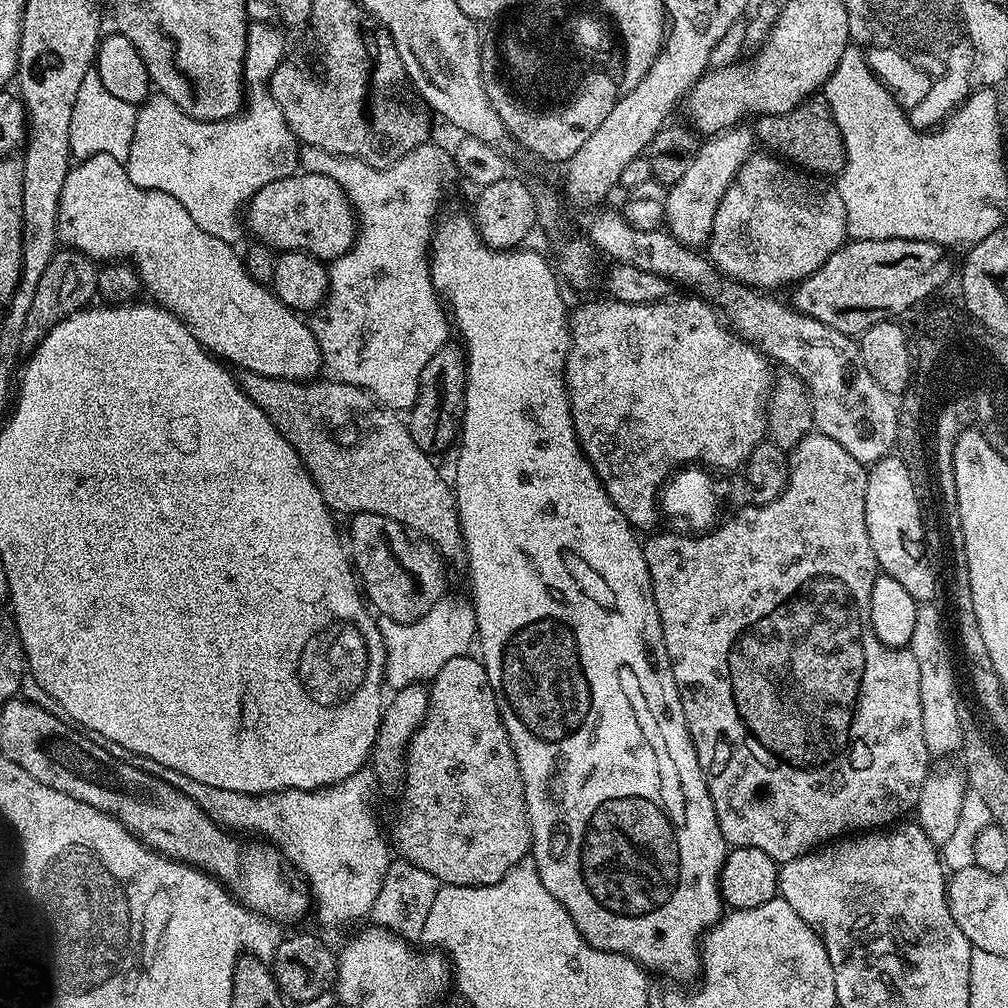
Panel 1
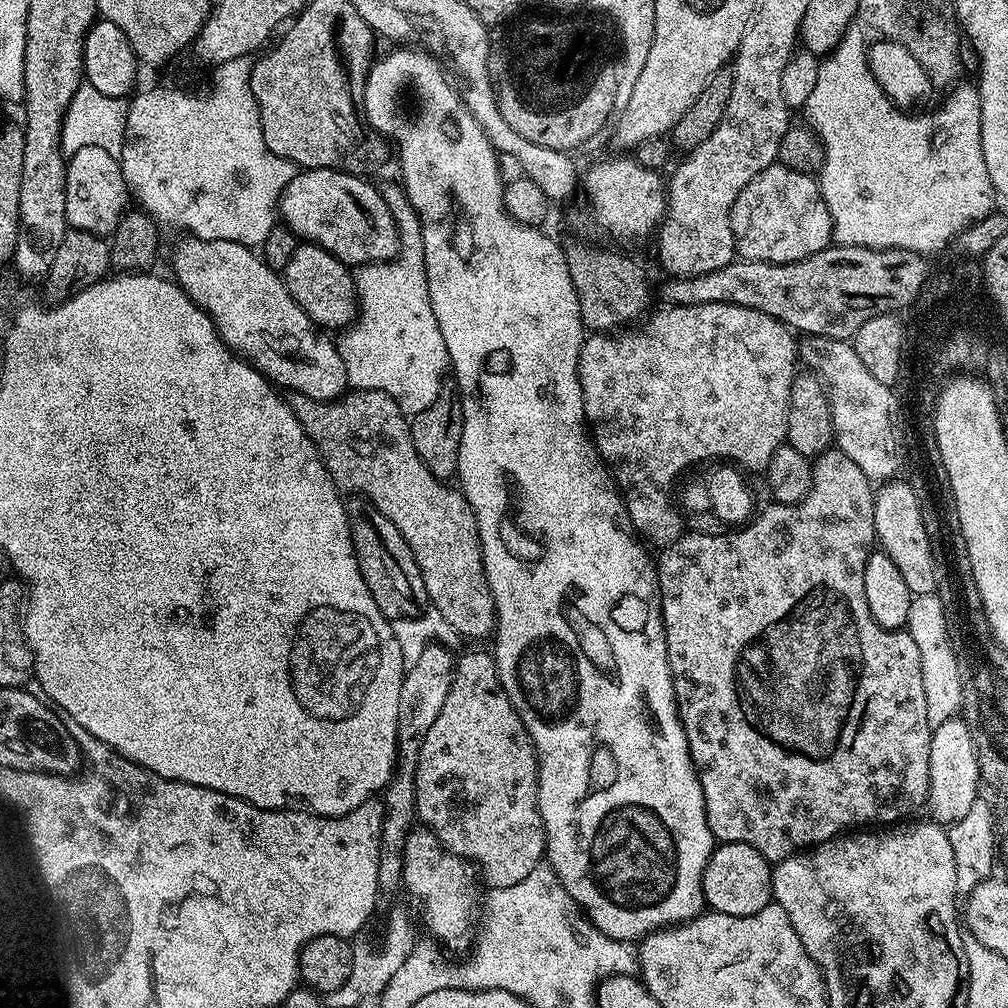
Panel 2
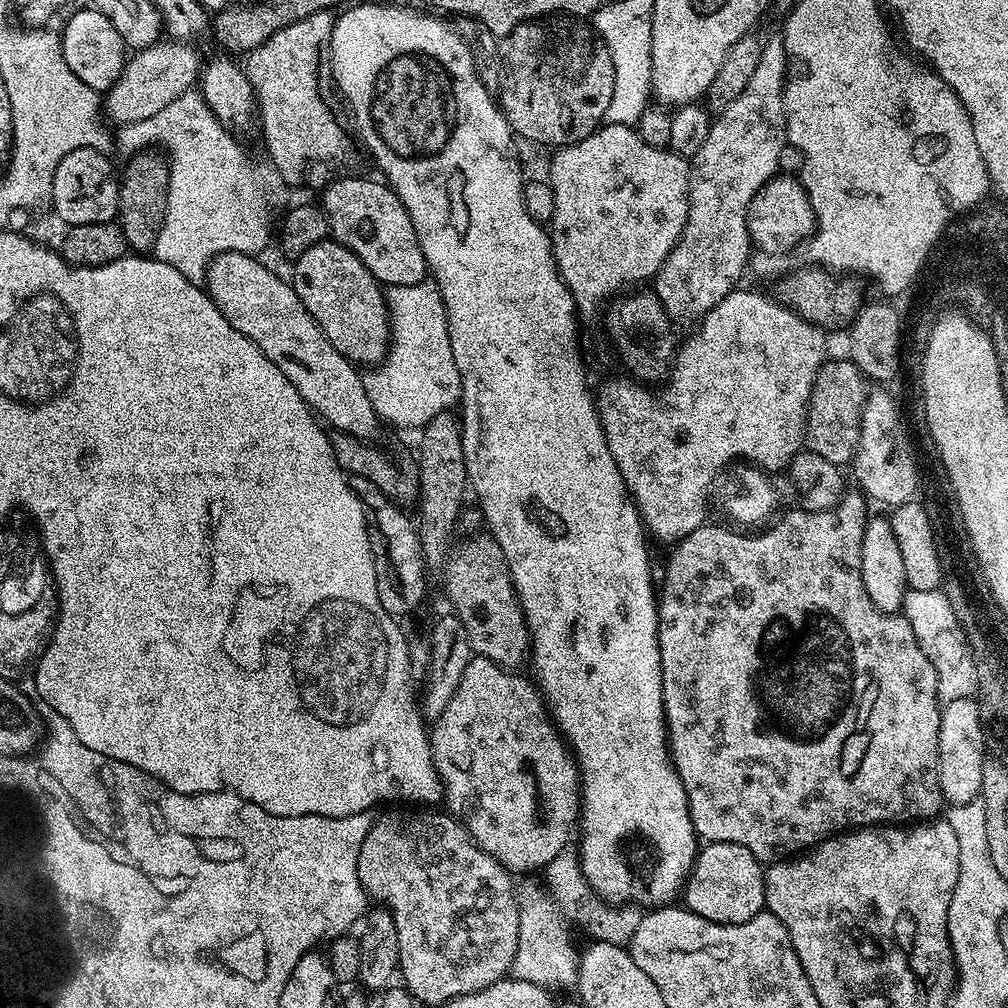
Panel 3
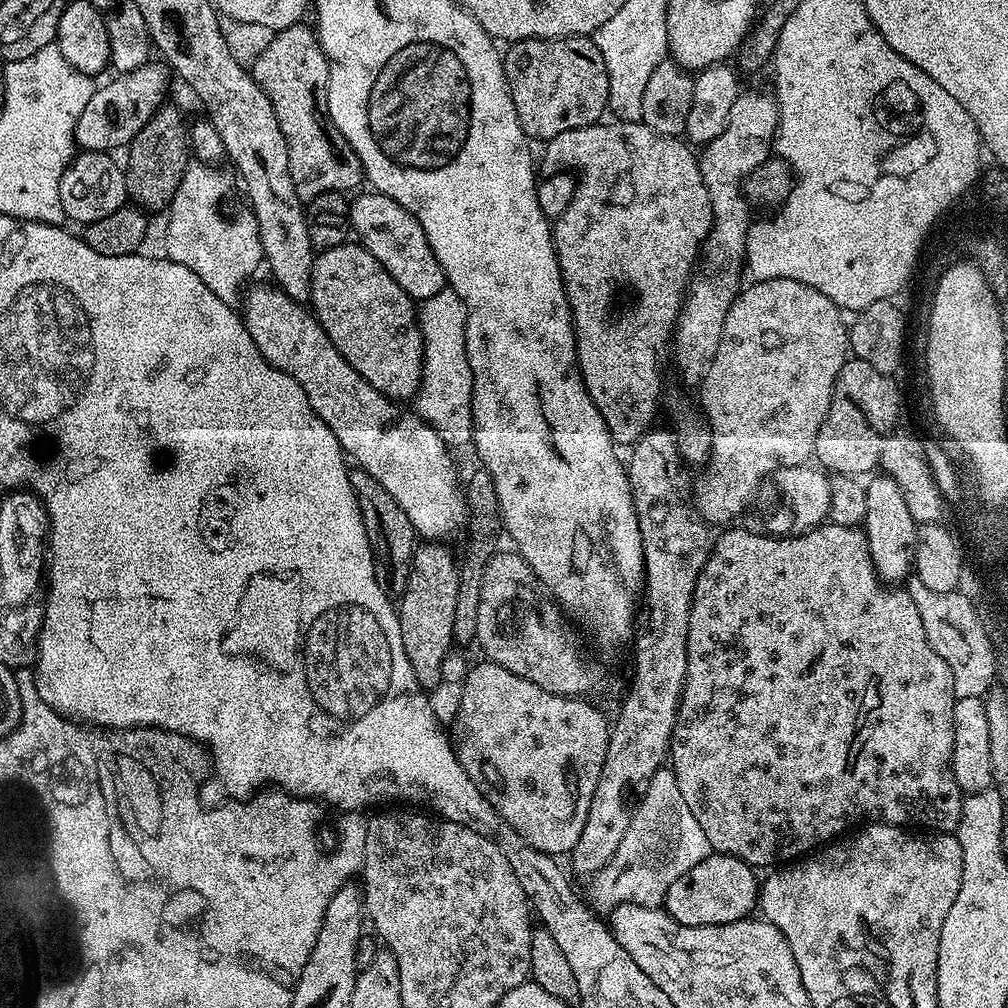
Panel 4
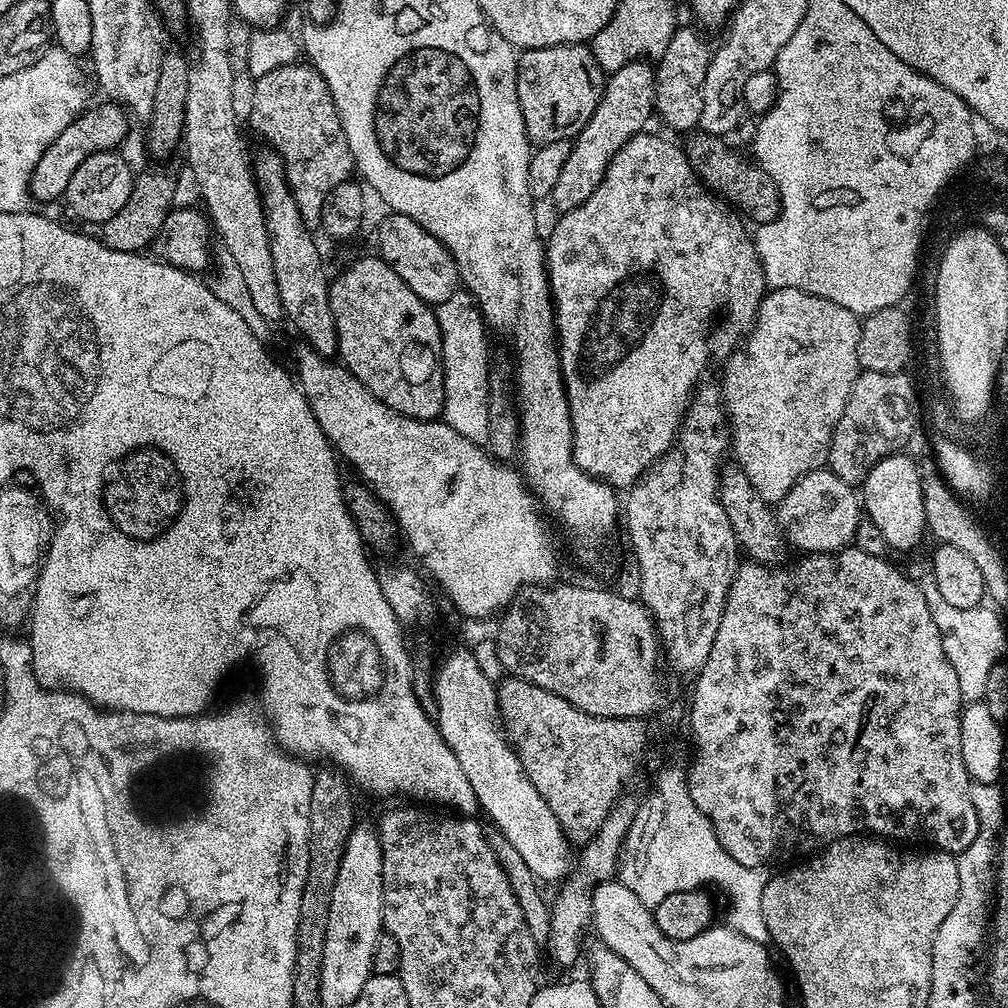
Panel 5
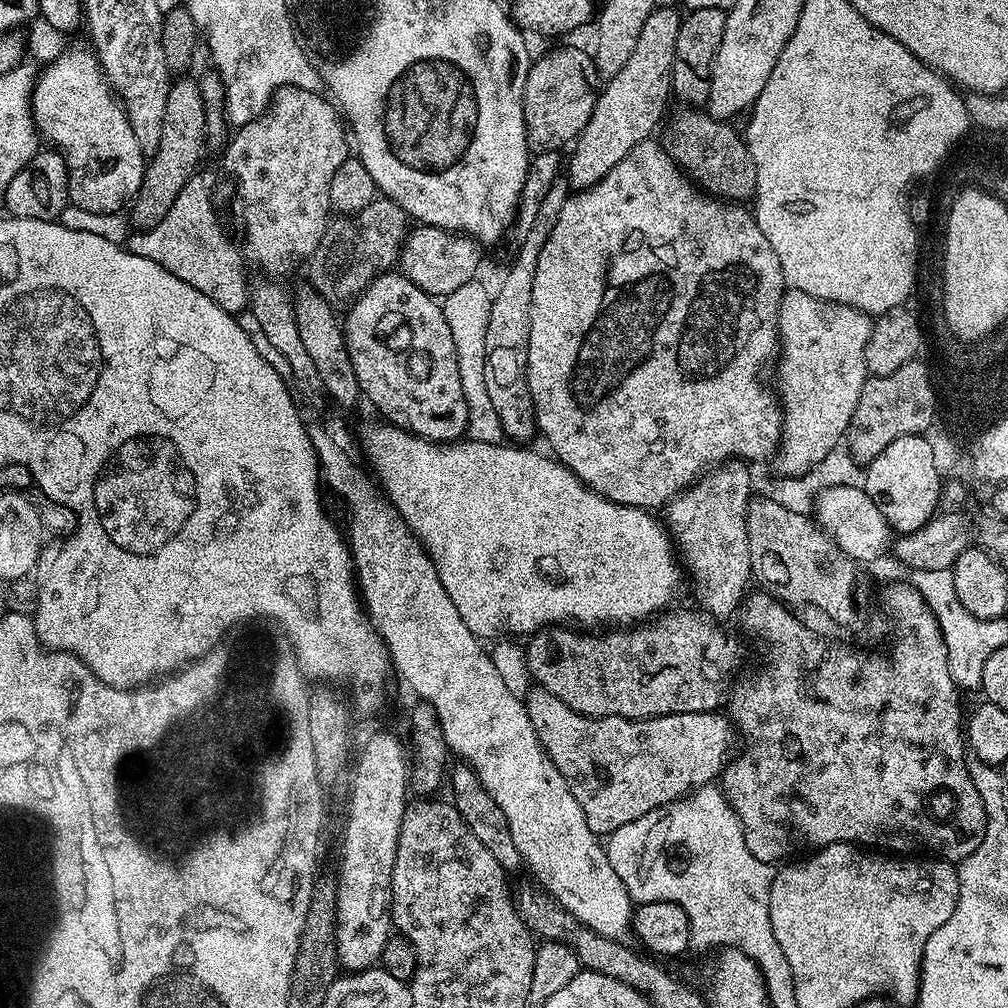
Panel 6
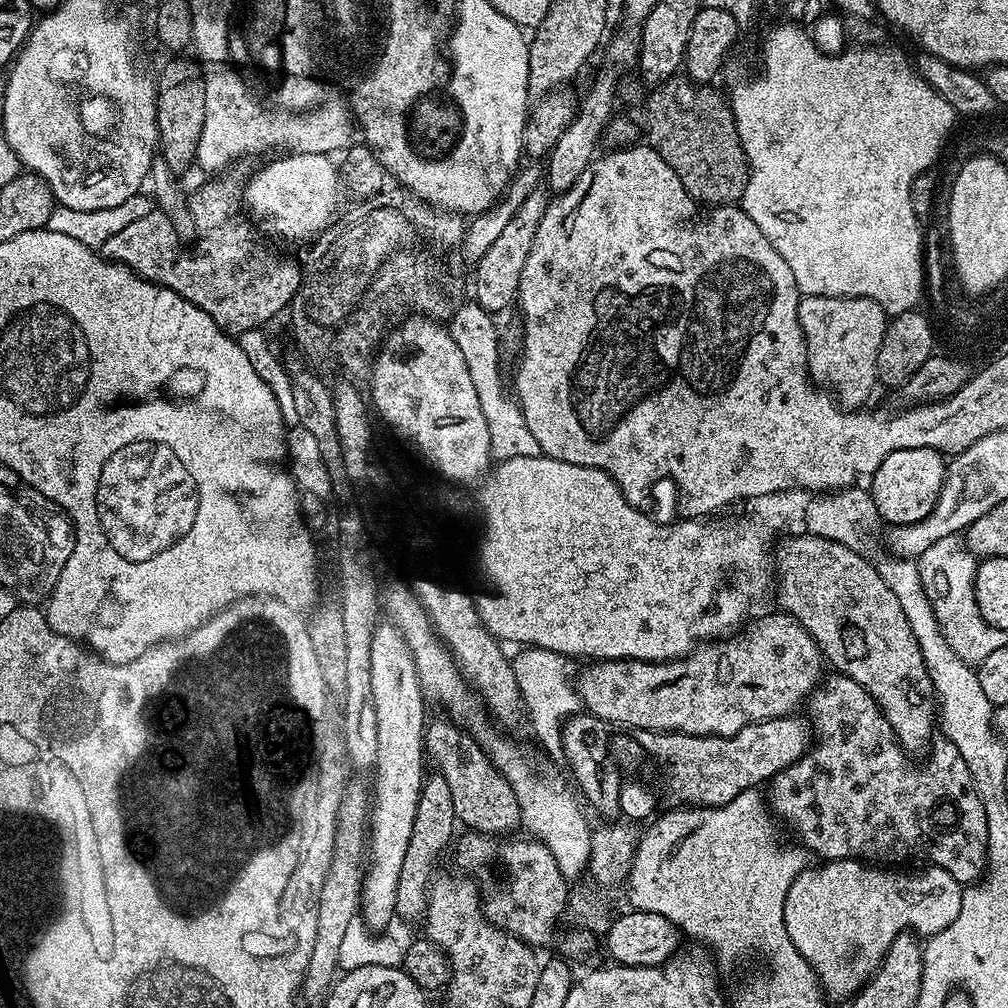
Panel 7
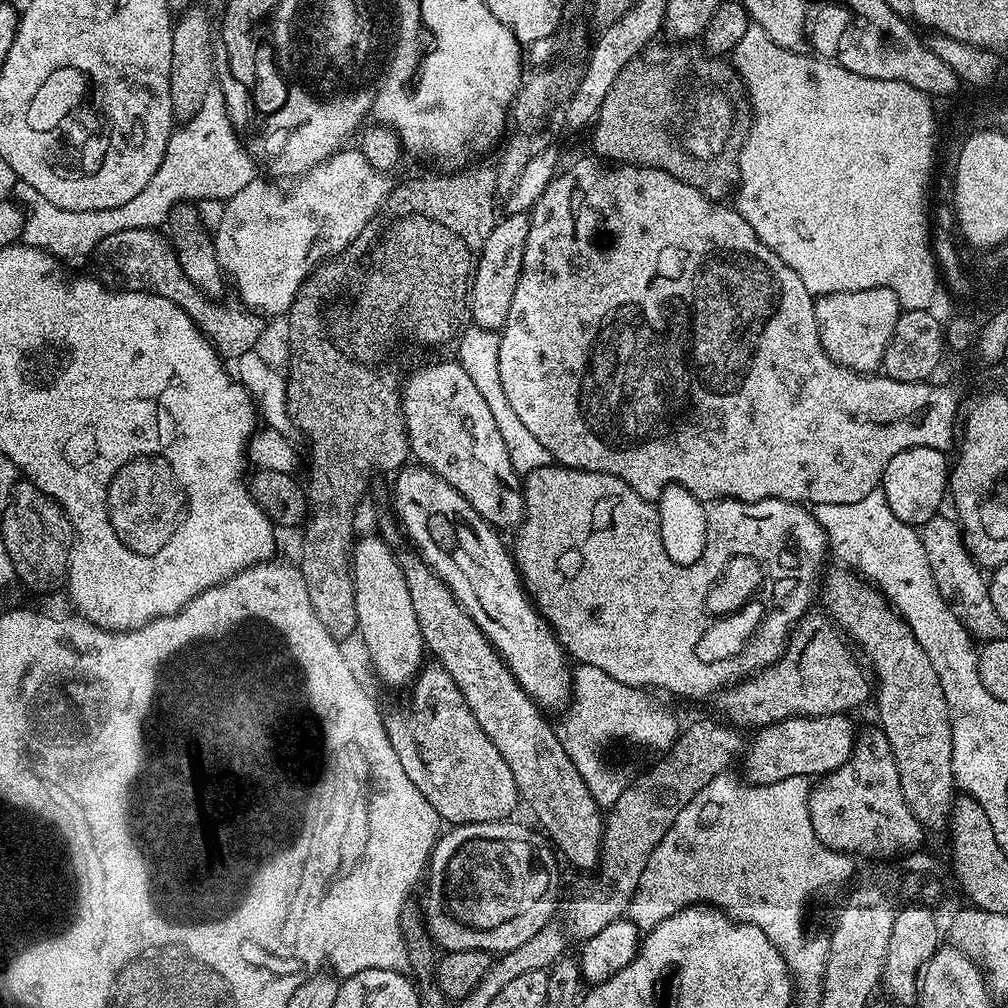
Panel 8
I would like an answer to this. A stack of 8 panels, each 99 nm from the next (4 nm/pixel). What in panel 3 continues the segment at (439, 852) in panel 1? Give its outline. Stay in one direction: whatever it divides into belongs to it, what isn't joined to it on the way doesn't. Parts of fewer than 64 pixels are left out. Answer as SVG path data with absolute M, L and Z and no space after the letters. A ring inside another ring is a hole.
M473 655L466 670L462 673L462 682L458 682L458 690L454 690L454 698L446 702L446 710L431 725L430 739L432 742L432 761L436 767L436 773L440 775L440 782L444 785L443 799L448 800L447 811L455 816L464 829L472 836L473 842L486 854L490 854L501 866L508 869L513 874L519 872L530 872L534 868L543 870L548 867L548 863L554 859L558 853L565 851L569 847L568 839L573 839L574 829L578 824L580 815L580 774L576 766L576 761L570 755L570 749L556 727L545 701L539 691L527 679L516 676L515 671L501 668L492 660L487 660L485 656Z

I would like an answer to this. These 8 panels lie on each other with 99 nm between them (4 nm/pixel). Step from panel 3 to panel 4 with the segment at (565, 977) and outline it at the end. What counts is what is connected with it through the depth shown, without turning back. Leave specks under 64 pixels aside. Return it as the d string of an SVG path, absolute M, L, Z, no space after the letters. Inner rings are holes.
M661 766L657 769L643 785L642 792L644 797L631 813L629 828L611 863L587 881L586 900L597 913L611 913L617 904L663 905L666 890L670 890L672 883L686 874L686 870L713 855L702 826L698 826L686 802L682 802L682 794L671 767ZM667 844L672 845L665 850L664 856L660 856L660 851Z

